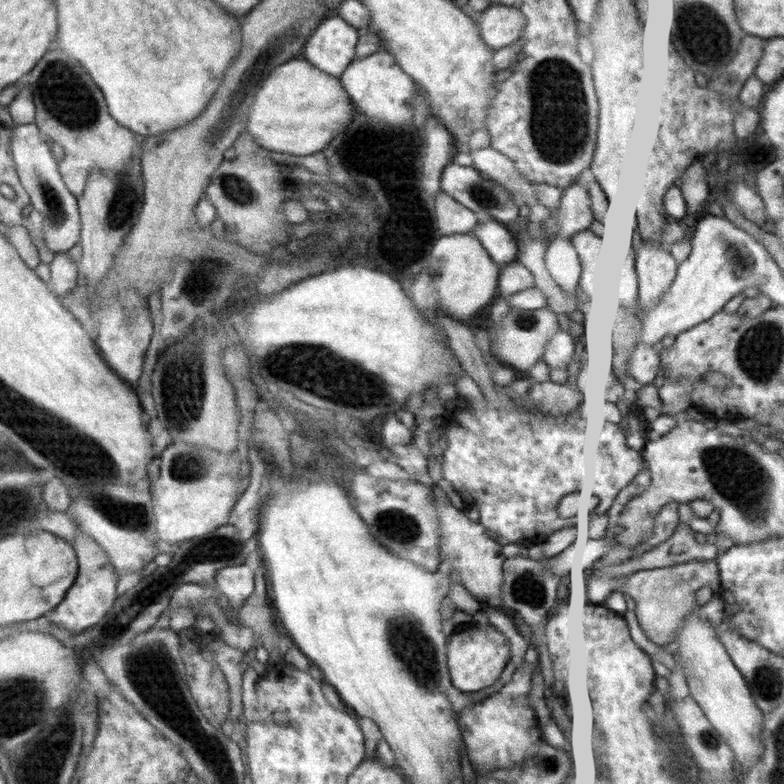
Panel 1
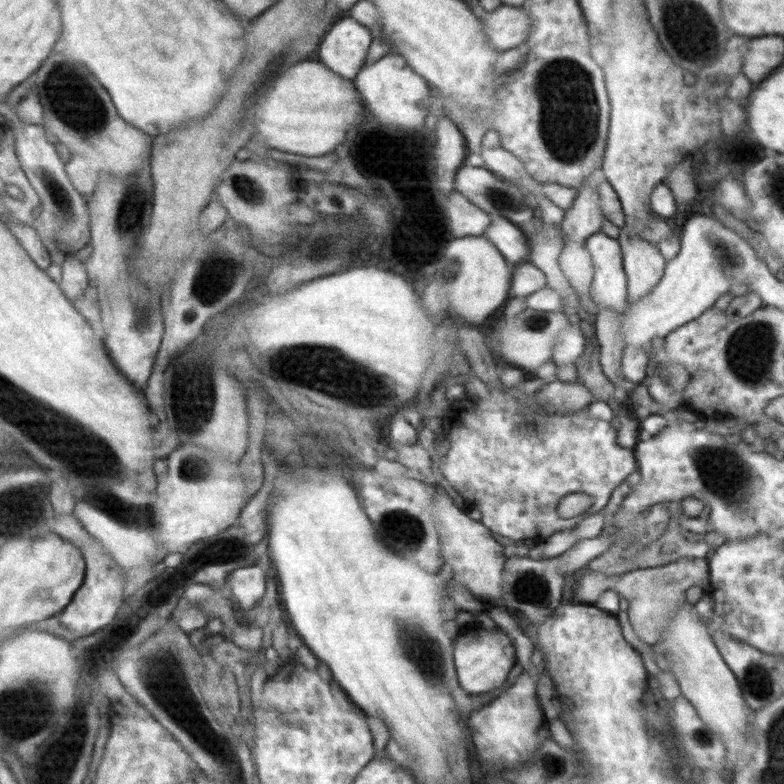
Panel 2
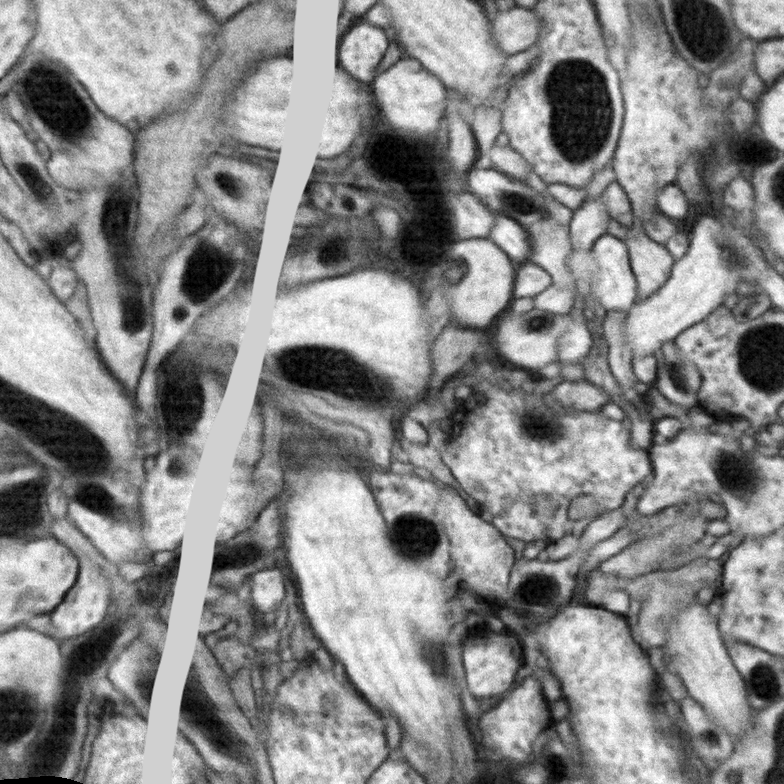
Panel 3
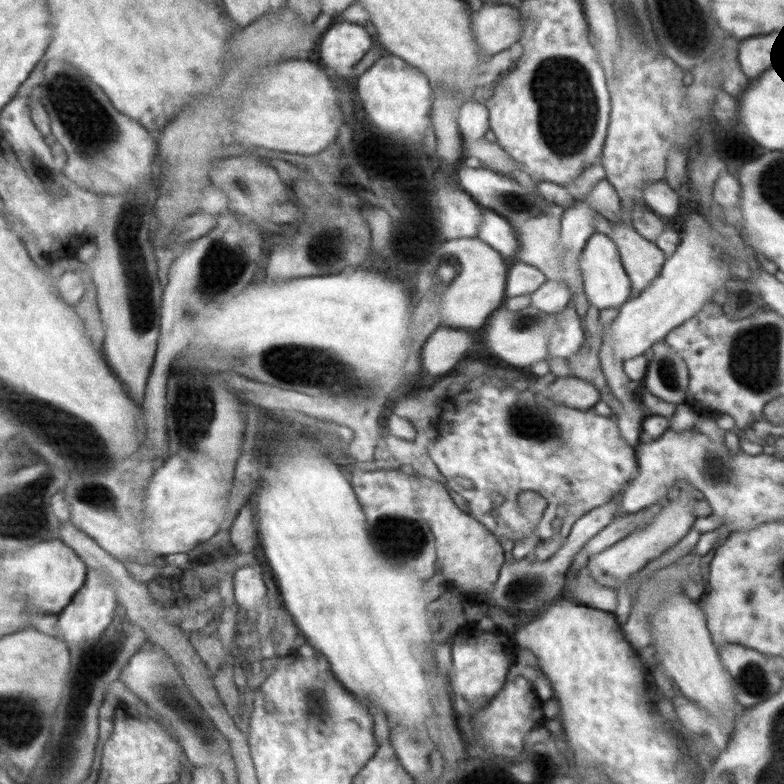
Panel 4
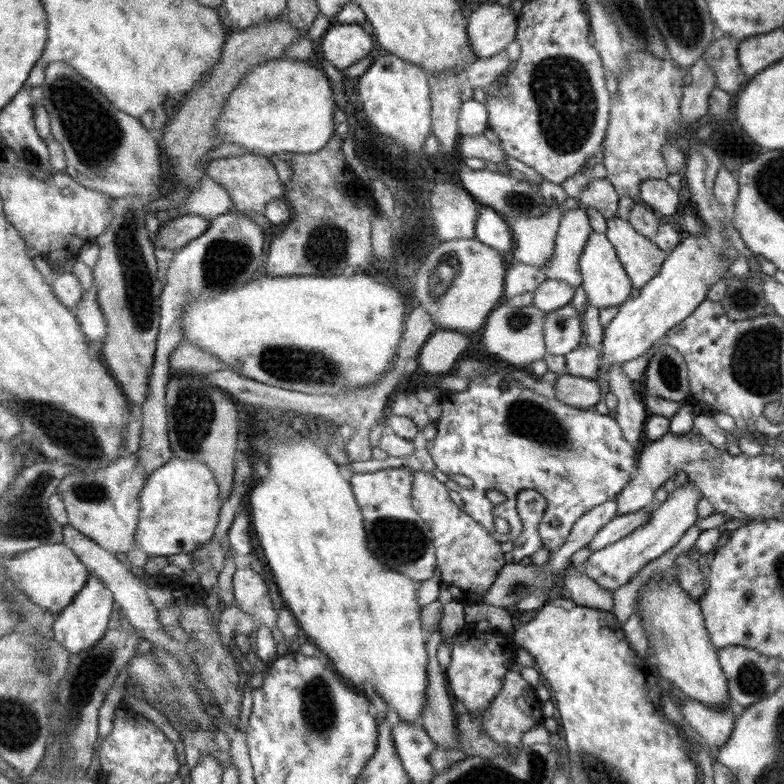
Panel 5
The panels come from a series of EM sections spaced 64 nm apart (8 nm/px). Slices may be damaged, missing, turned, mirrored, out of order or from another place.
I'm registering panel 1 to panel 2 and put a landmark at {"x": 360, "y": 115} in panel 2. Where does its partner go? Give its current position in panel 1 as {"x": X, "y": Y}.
{"x": 346, "y": 114}

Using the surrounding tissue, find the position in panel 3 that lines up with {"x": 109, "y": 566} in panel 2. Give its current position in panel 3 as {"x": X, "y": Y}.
{"x": 101, "y": 565}

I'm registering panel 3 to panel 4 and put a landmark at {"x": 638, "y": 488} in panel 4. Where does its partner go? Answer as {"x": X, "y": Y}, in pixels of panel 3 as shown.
{"x": 653, "y": 490}

